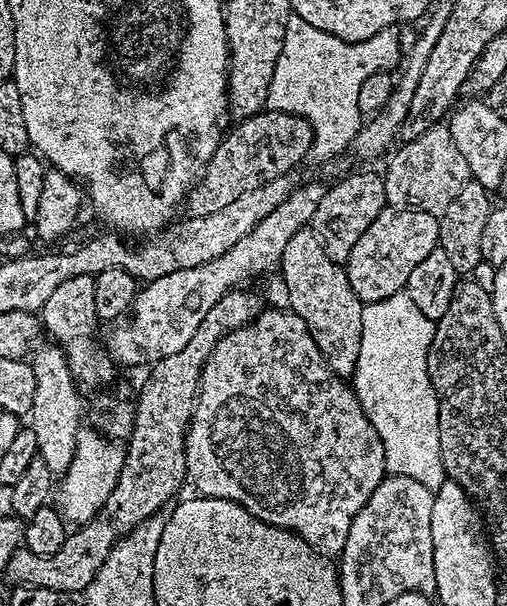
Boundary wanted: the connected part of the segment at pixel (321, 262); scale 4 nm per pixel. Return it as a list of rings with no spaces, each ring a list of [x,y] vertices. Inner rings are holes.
[[[307,229],[296,233],[288,245],[284,248],[280,274],[284,285],[288,285],[288,297],[290,298],[289,310],[300,316],[304,325],[308,325],[308,333],[312,341],[320,349],[324,361],[341,379],[349,380],[356,369],[356,357],[360,355],[360,329],[362,328],[362,309],[364,304],[358,300],[356,293],[352,293],[352,285],[346,276],[343,264],[333,263],[328,253],[322,248],[322,240]]]

